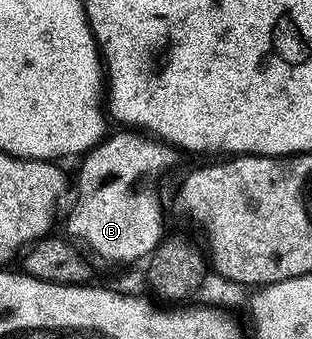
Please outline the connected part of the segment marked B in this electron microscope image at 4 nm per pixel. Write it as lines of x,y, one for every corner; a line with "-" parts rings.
119,130
119,133
108,135
103,143
98,144
96,148
92,148
86,156
82,157
79,168
79,193
75,196
75,205
71,208
71,213
67,216
67,231
66,235
70,237
75,244
82,246
88,253
92,252
95,256
100,256
109,264
135,264
138,260
146,261
152,257
155,251
158,250
159,244
165,239
163,232
163,204
159,201
159,196
153,189
147,188
147,183
150,180
155,180
158,176
163,176
175,163
179,160
180,153
172,148
170,144
165,144
161,140
154,139
146,134
140,134
135,130

